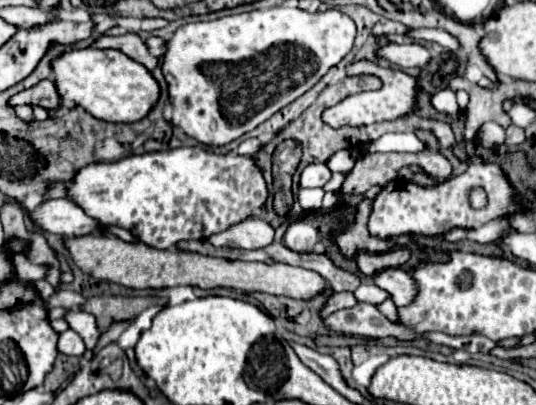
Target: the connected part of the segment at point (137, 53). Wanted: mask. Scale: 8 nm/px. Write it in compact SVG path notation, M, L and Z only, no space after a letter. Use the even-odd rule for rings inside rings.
M96 34L92 46L96 48L116 48L120 52L124 52L128 58L140 62L142 66L146 66L148 70L154 70L156 66L156 58L148 54L144 40L138 34L122 34L122 36L106 36L106 34Z

